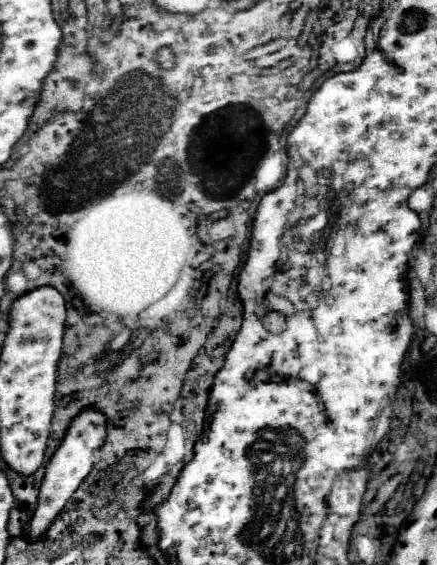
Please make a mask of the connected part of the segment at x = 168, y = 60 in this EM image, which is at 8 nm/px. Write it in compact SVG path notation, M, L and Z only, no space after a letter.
M162 47L156 53L156 63L160 69L174 69L174 51L170 47Z

